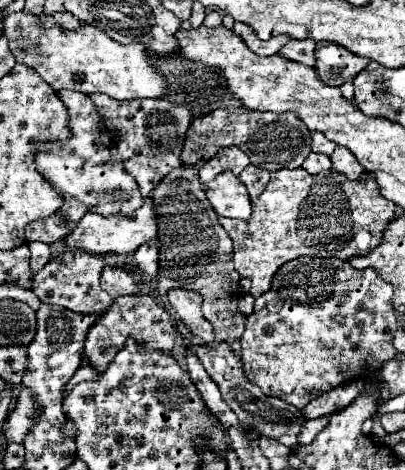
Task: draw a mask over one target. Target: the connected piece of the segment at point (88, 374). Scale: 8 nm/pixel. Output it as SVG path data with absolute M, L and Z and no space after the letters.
M82 365L82 367L76 371L76 375L70 379L70 383L66 385L66 393L70 393L70 389L72 389L76 383L88 381L88 379L98 379L98 373L96 373L90 365Z

